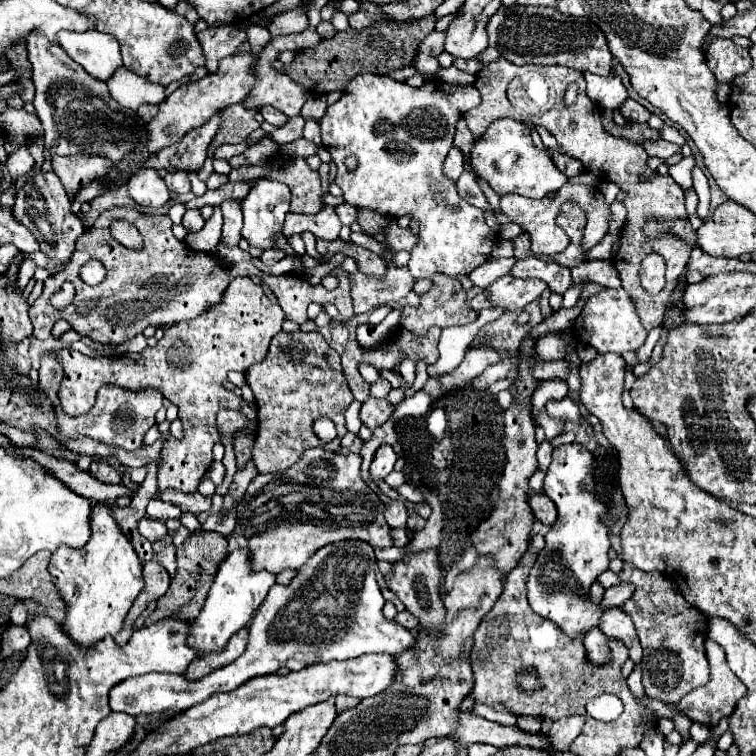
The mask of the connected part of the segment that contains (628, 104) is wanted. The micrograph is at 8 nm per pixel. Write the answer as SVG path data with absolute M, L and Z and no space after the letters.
M625 100L625 104L621 106L621 114L629 120L629 122L647 122L651 118L651 112L641 106L637 100Z

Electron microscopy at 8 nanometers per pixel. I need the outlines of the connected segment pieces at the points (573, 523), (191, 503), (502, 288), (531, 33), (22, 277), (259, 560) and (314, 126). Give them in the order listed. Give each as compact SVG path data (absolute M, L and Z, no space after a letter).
M579 442L563 444L553 450L553 462L547 470L543 490L555 502L559 516L545 536L545 548L539 552L527 580L531 608L543 618L551 618L567 634L585 634L599 624L601 608L622 606L635 591L633 584L622 582L605 589L601 606L595 606L589 600L591 584L609 566L607 550L611 548L609 526L605 524L609 508L595 494L595 480L589 474L589 458L589 450Z
M167 490L165 494L155 494L155 498L161 498L161 500L169 500L177 506L181 506L183 512L209 512L213 502L211 498L205 498L201 496L199 492L193 492L193 494L181 494L181 492L173 492L173 490Z
M501 276L493 284L487 286L487 300L491 308L501 308L505 312L523 310L529 302L541 298L545 290L545 282L537 278L513 278L513 276Z
M501 6L487 22L489 44L513 64L541 64L541 66L569 66L575 70L589 70L599 76L607 76L611 70L611 52L607 48L605 34L597 24L587 18L565 16L547 6Z
M25 259L20 267L19 276L17 279L17 287L21 292L24 290L26 285L29 283L33 276L34 270L36 269L36 264L30 260Z
M311 448L295 466L283 472L255 476L243 500L237 504L237 526L233 534L227 538L229 540L227 552L235 548L249 548L253 570L269 570L273 574L279 574L283 568L299 570L315 550L339 540L355 538L371 544L373 548L391 548L393 528L387 524L383 516L385 504L381 502L379 494L373 492L369 484L361 478L361 462L363 462L361 454L355 452L331 454L323 448Z
M307 120L307 124L305 124L305 130L303 130L303 138L311 140L311 142L315 142L315 144L319 146L319 144L321 144L321 132L319 132L319 122L315 122L315 120Z

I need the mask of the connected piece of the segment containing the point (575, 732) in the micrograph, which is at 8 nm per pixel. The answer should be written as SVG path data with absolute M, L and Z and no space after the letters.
M567 716L567 718L559 718L557 722L553 722L551 730L549 730L549 738L553 742L555 750L569 750L569 744L581 734L585 726L585 716Z

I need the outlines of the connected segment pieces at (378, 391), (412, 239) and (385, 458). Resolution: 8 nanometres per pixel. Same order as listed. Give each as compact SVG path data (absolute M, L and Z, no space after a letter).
M379 378L375 384L371 384L371 396L375 396L375 398L385 398L391 390L393 390L393 386L385 378Z
M391 220L391 224L387 226L387 230L383 230L387 236L387 242L393 250L407 250L411 252L416 245L416 237L409 228L399 228L395 220Z
M383 444L383 446L379 446L379 450L375 452L375 458L373 458L373 464L371 464L369 472L373 474L375 480L377 480L377 478L385 478L385 476L393 470L395 462L397 462L397 454L395 454L393 446Z

